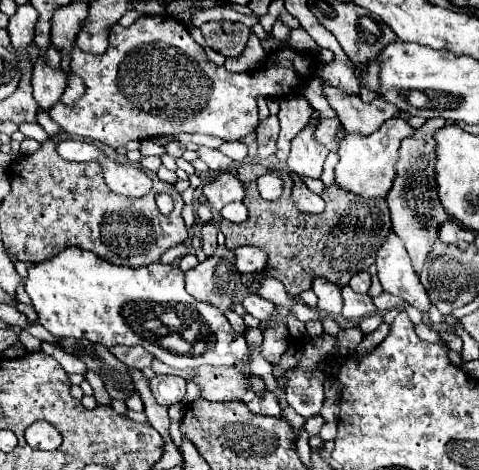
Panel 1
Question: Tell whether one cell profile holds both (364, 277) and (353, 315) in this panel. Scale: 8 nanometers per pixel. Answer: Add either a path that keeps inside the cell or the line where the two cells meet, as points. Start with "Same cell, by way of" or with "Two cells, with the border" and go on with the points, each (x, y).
Two cells, with the border (348, 284), (356, 293), (368, 294)

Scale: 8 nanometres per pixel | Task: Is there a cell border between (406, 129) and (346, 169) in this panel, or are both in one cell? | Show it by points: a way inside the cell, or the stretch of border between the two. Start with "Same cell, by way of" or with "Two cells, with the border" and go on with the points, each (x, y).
Same cell, by way of (392, 142), (385, 155)

